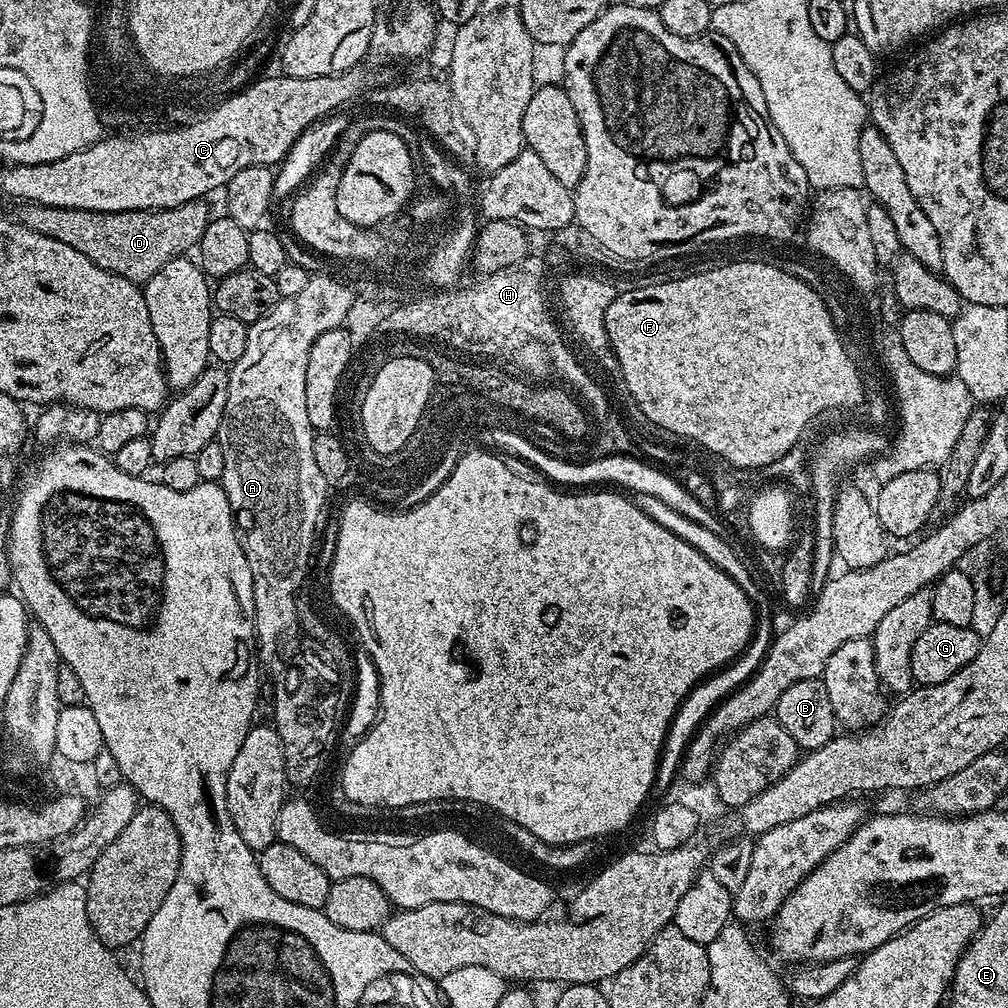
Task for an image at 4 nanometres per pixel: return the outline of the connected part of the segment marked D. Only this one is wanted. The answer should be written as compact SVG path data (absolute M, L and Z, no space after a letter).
M199 199L173 208L99 212L20 202L15 205L14 219L17 224L26 226L26 230L34 230L34 234L46 234L46 238L54 238L54 242L62 242L86 254L86 258L102 266L102 270L118 274L131 284L143 286L154 274L158 274L158 270L162 270L162 266L166 266L166 262L191 253L191 248L193 251L199 245L210 219L204 203L203 199Z

